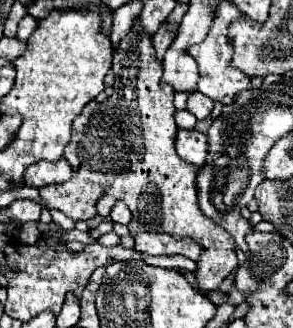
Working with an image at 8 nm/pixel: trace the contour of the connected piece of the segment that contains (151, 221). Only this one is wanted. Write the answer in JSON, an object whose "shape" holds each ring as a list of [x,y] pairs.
{"shape":[[[134,20],[130,32],[120,40],[118,50],[113,56],[112,71],[116,77],[114,94],[106,98],[104,102],[88,102],[82,110],[82,114],[72,124],[72,136],[68,146],[64,148],[64,158],[72,166],[72,178],[64,184],[52,184],[46,188],[40,188],[42,204],[48,210],[60,210],[74,222],[78,220],[92,220],[96,216],[96,202],[104,194],[112,194],[116,200],[124,200],[130,208],[134,220],[142,222],[146,232],[164,232],[170,236],[180,238],[192,238],[196,244],[202,246],[202,256],[196,260],[196,286],[206,296],[214,290],[218,290],[220,282],[236,270],[238,258],[232,250],[234,240],[230,234],[216,226],[214,220],[204,216],[198,206],[196,198],[196,172],[192,164],[186,164],[184,160],[178,160],[176,148],[174,148],[174,136],[176,136],[176,122],[174,122],[174,88],[170,84],[162,84],[162,62],[158,56],[154,56],[152,36],[144,32],[144,28]]]}

